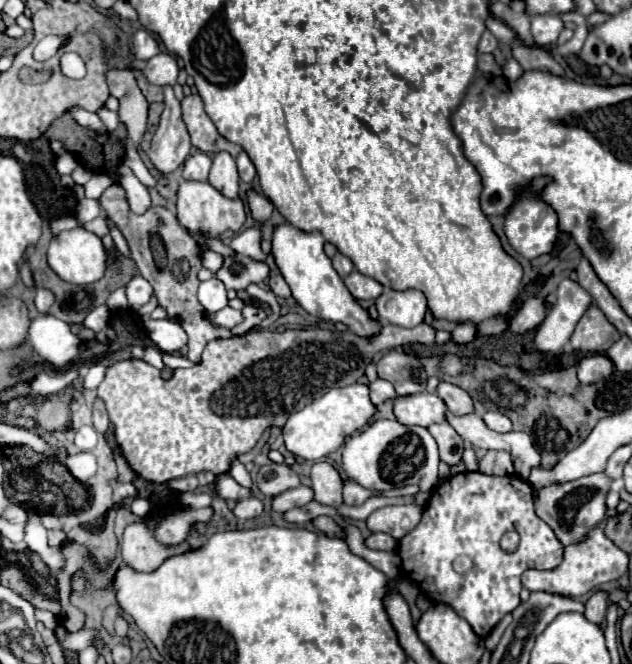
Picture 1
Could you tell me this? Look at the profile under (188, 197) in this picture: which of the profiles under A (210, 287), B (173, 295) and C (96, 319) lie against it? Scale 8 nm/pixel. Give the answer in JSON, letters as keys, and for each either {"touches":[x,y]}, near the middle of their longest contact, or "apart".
{"A":"apart","B":{"touches":[179,222]},"C":"apart"}

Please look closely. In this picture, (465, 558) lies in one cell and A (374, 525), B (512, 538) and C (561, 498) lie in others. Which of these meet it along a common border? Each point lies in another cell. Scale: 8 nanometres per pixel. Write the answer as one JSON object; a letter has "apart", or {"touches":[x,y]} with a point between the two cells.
{"A":{"touches":[414,526]},"B":{"touches":[516,546]},"C":{"touches":[545,521]}}

